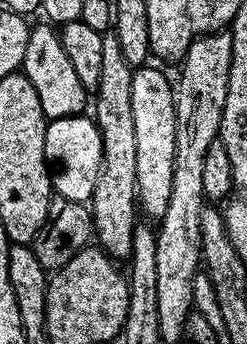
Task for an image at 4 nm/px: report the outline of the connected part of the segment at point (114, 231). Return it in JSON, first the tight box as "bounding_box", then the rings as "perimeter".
{"bounding_box":[91,32,139,260],"perimeter":[[[112,32],[102,34],[101,39],[103,40],[103,64],[99,71],[95,101],[91,106],[103,140],[101,171],[91,199],[93,228],[96,241],[103,247],[105,253],[114,259],[125,260],[131,252],[133,232],[139,220],[137,173],[135,172],[138,150],[135,145],[135,119],[131,117],[131,80],[134,67],[129,66],[127,60],[123,60],[123,52],[119,52],[119,40]]]}

